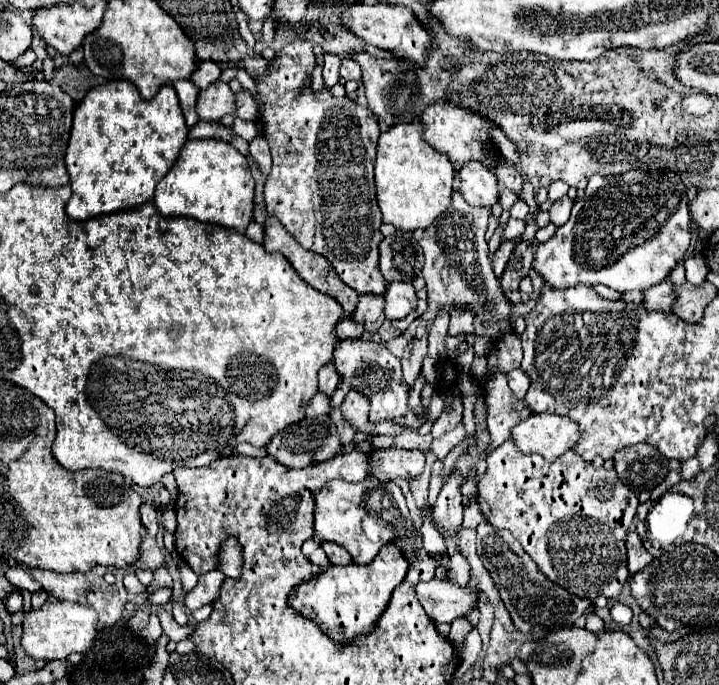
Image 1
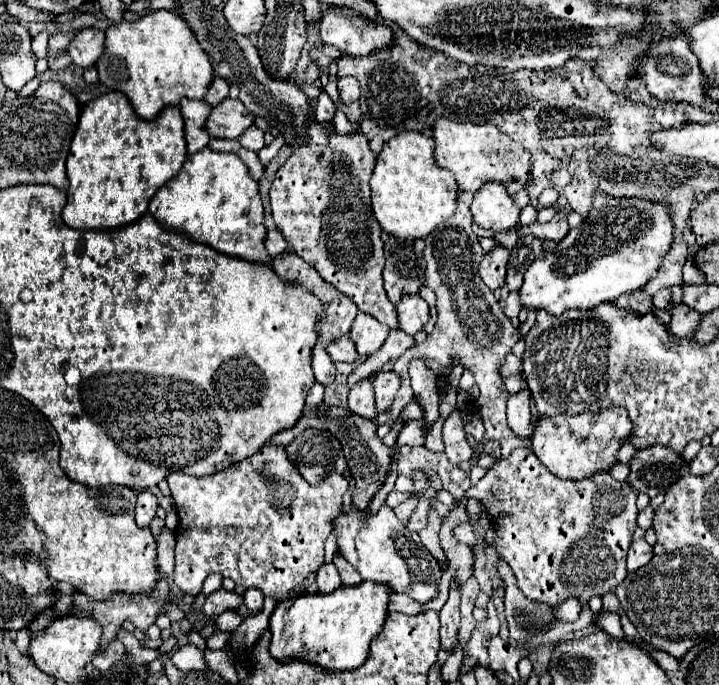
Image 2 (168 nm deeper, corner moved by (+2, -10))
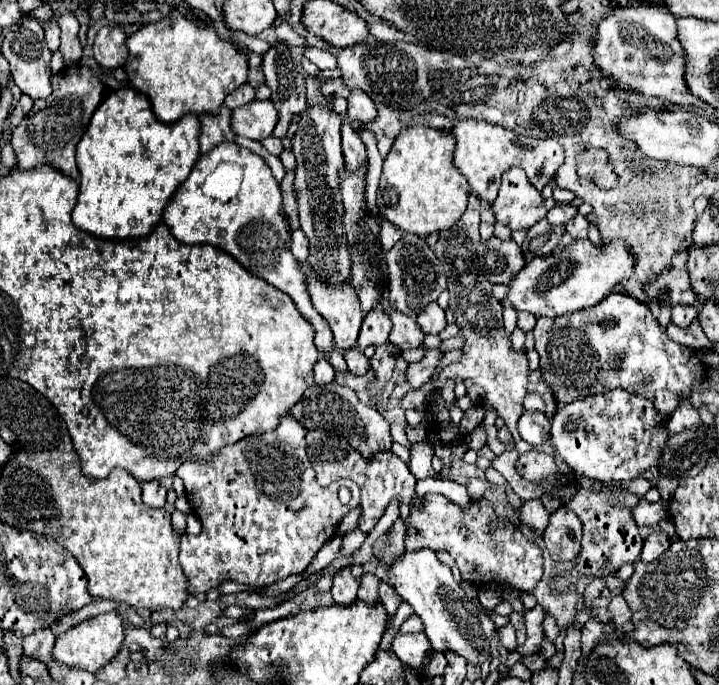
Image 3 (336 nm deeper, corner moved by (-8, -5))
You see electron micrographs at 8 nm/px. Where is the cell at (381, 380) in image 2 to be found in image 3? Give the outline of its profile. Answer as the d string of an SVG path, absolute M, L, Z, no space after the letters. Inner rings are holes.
M426 350L426 356L422 362L414 362L408 366L408 372L406 372L406 382L412 386L412 388L420 388L424 382L430 380L436 364L440 362L442 354L440 350Z

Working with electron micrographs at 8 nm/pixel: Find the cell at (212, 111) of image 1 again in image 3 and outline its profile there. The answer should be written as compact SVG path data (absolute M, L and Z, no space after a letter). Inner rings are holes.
M252 100L232 110L230 126L238 136L262 140L272 134L278 122L278 112L272 100Z

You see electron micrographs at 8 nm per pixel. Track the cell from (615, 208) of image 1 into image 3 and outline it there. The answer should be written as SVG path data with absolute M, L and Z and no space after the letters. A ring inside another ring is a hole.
M590 238L574 240L568 246L558 244L552 254L534 258L514 276L508 300L518 310L532 312L534 316L556 318L602 302L618 284L634 274L634 264L636 258L622 238L612 238L598 246L594 246Z

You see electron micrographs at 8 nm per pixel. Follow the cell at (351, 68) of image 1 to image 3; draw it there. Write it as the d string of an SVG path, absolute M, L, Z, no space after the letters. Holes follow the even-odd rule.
M352 90L346 100L348 100L348 116L350 116L350 120L370 124L376 118L374 102L368 98L366 92Z

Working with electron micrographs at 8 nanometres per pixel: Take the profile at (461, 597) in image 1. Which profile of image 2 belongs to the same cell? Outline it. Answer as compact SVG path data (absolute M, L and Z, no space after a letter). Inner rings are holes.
M390 593L388 597L388 611L398 611L404 615L418 615L420 613L420 603L412 601L408 595L400 595L400 593Z

